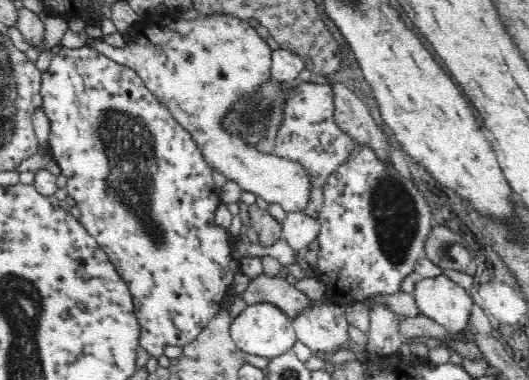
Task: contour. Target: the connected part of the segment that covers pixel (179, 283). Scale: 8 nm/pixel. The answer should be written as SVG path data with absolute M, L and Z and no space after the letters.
M90 44L80 48L62 49L51 59L50 66L42 72L40 94L43 99L42 108L50 120L50 132L48 135L49 154L60 166L62 174L67 177L66 190L71 199L75 199L76 207L81 211L79 221L95 239L101 251L114 265L116 272L121 279L127 283L133 306L140 325L140 346L144 348L149 357L158 359L164 354L167 346L183 347L193 342L201 334L201 330L208 326L209 320L217 314L217 311L224 307L227 297L230 296L233 288L234 276L240 272L240 261L233 246L232 237L225 228L217 226L214 214L222 204L221 190L215 186L211 177L212 168L205 162L203 153L193 141L193 135L185 131L177 124L169 114L169 110L161 105L161 101L145 87L140 74L132 67L123 66L113 62L111 58L94 49Z

